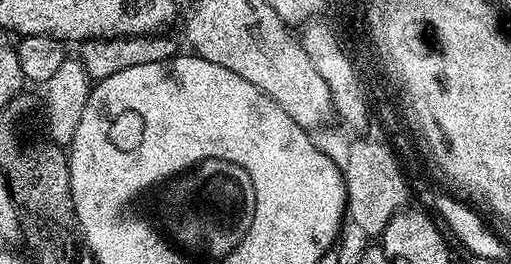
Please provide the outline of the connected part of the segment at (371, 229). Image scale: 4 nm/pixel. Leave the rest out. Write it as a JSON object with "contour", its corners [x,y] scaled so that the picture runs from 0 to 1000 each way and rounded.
{"contour":[[[728,523],[695,527],[685,561],[685,595],[669,644],[673,708],[681,731],[679,822],[718,879],[728,909],[742,905],[767,822],[800,777],[802,689],[793,636],[775,568],[753,538],[734,538]]]}

